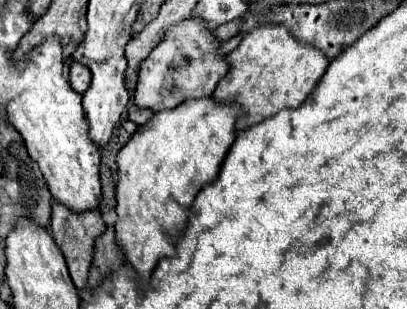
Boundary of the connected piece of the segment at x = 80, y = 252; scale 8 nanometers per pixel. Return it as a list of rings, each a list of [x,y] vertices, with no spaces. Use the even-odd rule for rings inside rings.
[[[56,200],[52,202],[52,224],[50,224],[50,230],[52,230],[52,238],[56,242],[56,246],[60,248],[60,252],[64,254],[66,258],[66,264],[68,264],[68,272],[72,276],[72,282],[78,290],[86,290],[86,280],[88,280],[88,270],[90,270],[90,264],[92,264],[92,254],[94,254],[94,242],[98,236],[104,234],[106,230],[106,224],[100,216],[98,210],[90,210],[90,212],[82,212],[82,214],[76,214],[72,210],[68,210],[66,206],[58,204]]]

